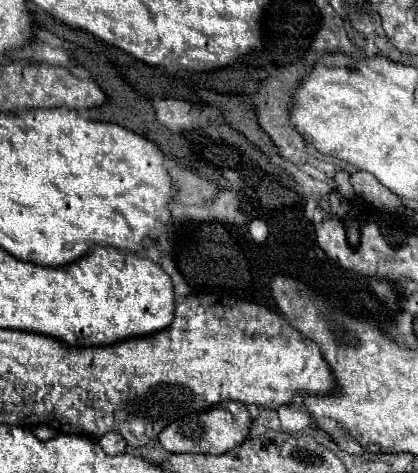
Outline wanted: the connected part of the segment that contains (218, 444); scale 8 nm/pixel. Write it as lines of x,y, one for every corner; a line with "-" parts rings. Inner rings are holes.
228,400
210,410
194,412
186,420
176,420
176,422
168,424
158,434
158,442
162,448
166,448
168,452
174,452
174,454
178,454
178,452
224,454
224,452
232,450
234,446
240,446
240,442
244,442
244,438
250,432
250,424
252,424
252,418
250,418
246,406

